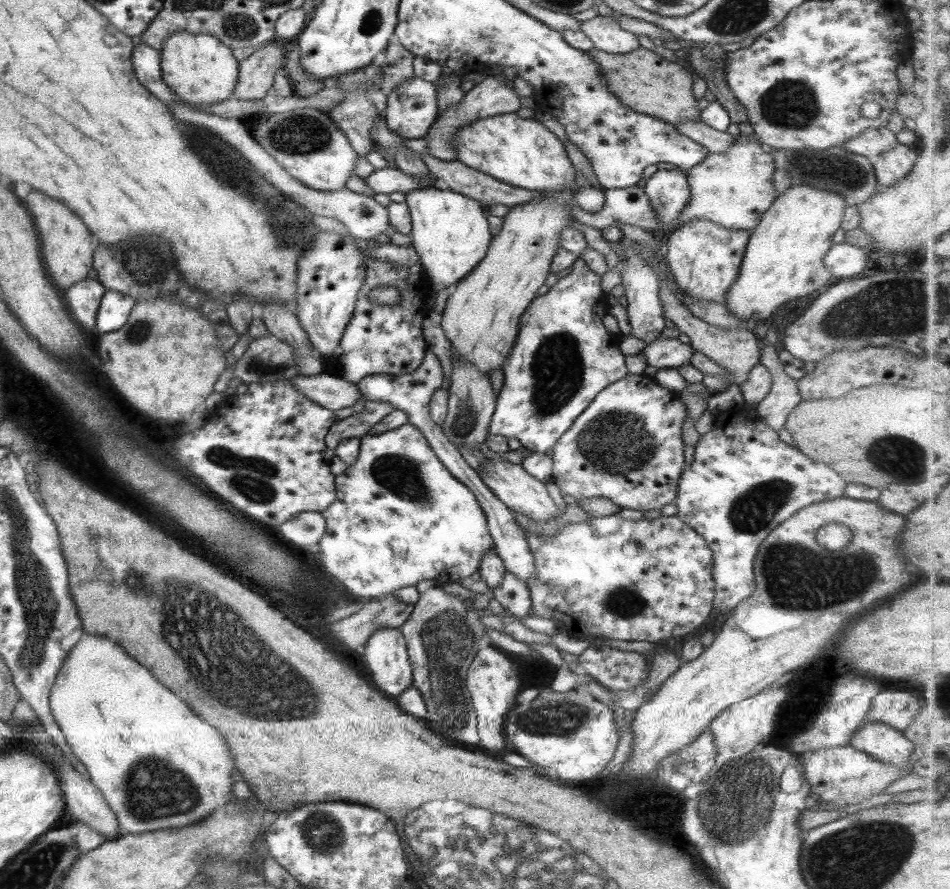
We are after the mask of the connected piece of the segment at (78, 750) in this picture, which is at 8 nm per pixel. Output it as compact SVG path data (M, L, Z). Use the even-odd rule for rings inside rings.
M83 636L81 642L77 641L71 647L51 687L48 705L50 713L64 734L66 745L72 752L71 756L75 756L73 759L79 760L85 766L87 776L89 776L87 779L93 786L97 787L97 790L100 790L104 803L115 814L120 834L133 835L162 829L177 829L181 828L181 826L191 826L205 821L217 808L221 809L221 807L231 803L231 772L233 772L233 768L236 768L236 764L231 753L227 750L228 746L225 744L225 740L219 736L219 732L215 728L211 728L209 723L197 717L180 697L173 694L173 691L165 688L160 682L157 682L156 677L148 670L145 670L145 667L129 658L129 655L125 654L120 646L117 646L108 638Z

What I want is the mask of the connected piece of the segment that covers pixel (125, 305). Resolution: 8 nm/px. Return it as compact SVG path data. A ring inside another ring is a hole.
M106 290L100 298L95 315L95 328L100 334L111 333L121 329L127 322L127 315L134 303L134 298Z

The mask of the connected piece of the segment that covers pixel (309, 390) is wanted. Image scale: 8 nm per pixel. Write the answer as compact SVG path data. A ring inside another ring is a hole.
M321 372L311 376L298 374L288 381L297 393L330 411L347 408L361 397L358 386L349 384L334 372Z

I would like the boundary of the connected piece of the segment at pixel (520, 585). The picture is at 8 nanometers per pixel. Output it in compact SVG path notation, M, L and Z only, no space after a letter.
M507 569L503 571L502 581L493 587L489 594L495 598L501 607L509 610L513 616L519 618L528 615L531 601L529 601L526 584L509 573Z

